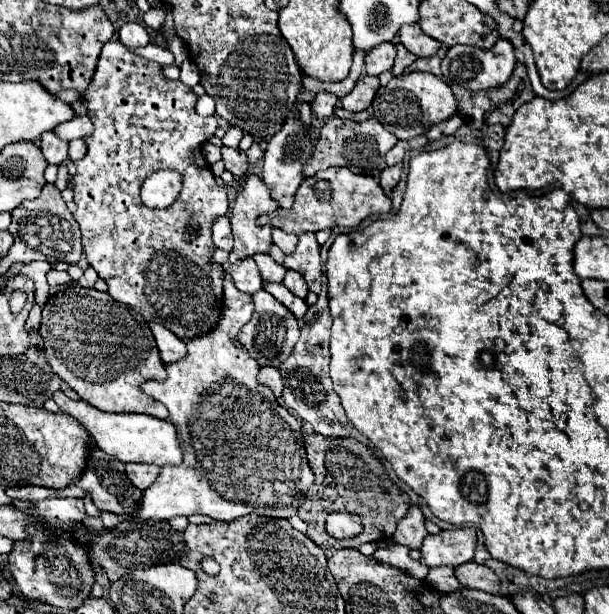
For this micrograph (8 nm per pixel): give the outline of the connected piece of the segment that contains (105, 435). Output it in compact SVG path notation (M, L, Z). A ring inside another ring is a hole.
M57 390L55 396L51 396L61 412L73 416L97 442L97 446L119 458L121 462L145 462L145 464L157 464L157 466L165 466L165 464L177 464L183 462L183 450L177 442L177 432L175 426L171 426L169 420L161 420L161 418L151 418L147 414L109 414L109 412L101 412L97 408L91 408L87 402L79 400L71 400L65 396L63 390Z

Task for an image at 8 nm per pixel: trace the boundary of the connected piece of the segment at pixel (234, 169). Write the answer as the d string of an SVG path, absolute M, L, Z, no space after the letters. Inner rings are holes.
M221 146L221 154L223 154L223 162L225 168L239 180L245 176L245 172L249 170L249 162L247 162L247 154L239 148L229 148L229 146Z

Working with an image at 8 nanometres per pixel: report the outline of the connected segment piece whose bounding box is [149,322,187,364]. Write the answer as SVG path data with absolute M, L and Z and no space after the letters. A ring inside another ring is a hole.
M151 322L149 326L153 330L153 336L155 336L155 342L157 342L161 360L165 364L177 362L177 360L181 360L187 354L183 340L179 340L175 334L171 334L171 330L167 330L165 326L159 326L157 322Z

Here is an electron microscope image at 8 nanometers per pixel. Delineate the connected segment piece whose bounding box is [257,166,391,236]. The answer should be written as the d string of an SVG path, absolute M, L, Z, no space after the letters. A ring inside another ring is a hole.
M327 168L325 172L319 172L311 178L305 178L303 184L299 186L295 194L295 202L289 210L275 210L271 214L261 214L257 218L257 224L269 224L277 226L281 230L287 230L289 234L303 234L303 232L317 232L323 228L333 228L333 226L347 226L355 228L365 220L367 216L373 214L385 214L391 210L391 200L375 182L371 176L355 174L351 170L343 168Z

